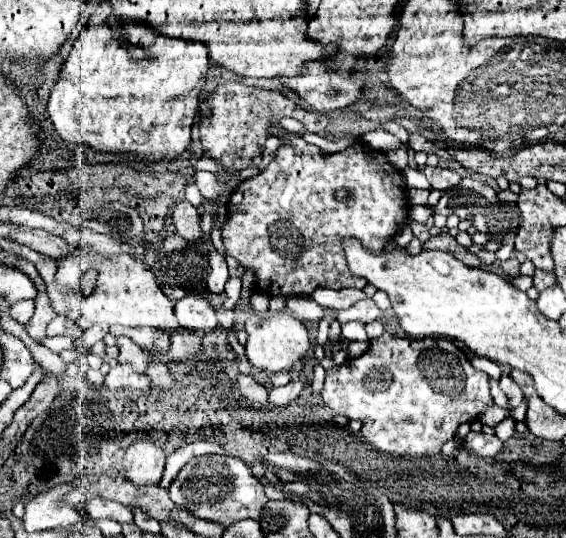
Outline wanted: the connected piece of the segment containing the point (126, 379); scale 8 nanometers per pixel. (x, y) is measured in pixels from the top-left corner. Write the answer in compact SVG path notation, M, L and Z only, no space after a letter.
M122 362L122 364L116 364L108 376L106 376L106 384L110 388L116 388L116 386L132 386L132 388L146 388L146 382L148 378L144 374L138 374L132 370L132 366L128 362Z

